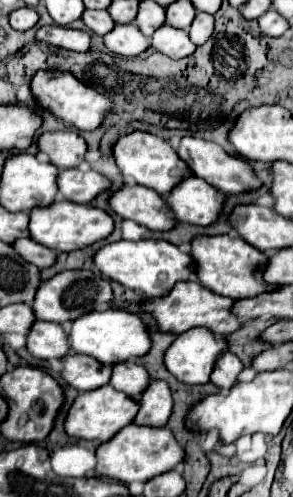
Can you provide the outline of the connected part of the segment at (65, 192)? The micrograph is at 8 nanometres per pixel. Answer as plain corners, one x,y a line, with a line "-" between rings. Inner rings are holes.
61,170
59,178
59,196
63,196
69,202
77,202
77,204
89,204
91,200
95,200
99,194
103,194
105,190
111,188
111,180
93,172
93,170

